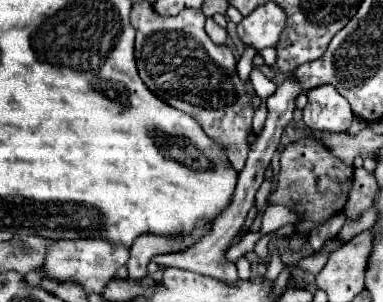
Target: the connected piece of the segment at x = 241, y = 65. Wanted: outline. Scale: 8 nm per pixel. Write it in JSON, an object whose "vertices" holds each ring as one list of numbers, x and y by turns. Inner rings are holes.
{"vertices":[[245,48,245,54,243,54,243,56,239,58,239,62,237,62,237,72,239,72,239,78,241,78,243,84,249,84,249,74,251,74,251,70,253,70,251,60,253,60,255,54,257,54,257,52,255,52,253,48]]}

